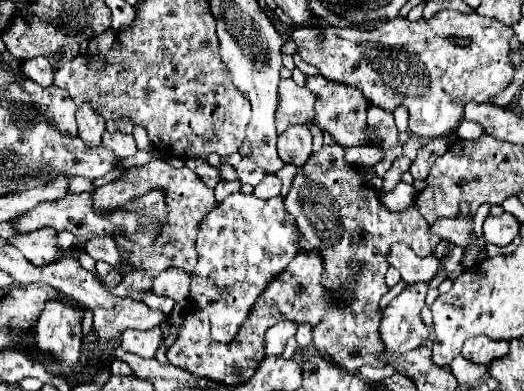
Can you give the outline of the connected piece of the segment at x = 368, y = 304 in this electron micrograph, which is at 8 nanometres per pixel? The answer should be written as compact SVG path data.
M323 134L323 148L313 152L311 160L297 170L285 198L285 210L295 218L301 232L299 250L323 258L321 284L329 292L329 298L333 298L329 314L313 328L317 350L349 372L357 372L363 364L381 364L385 344L379 334L379 302L389 292L385 284L385 256L395 242L405 242L413 250L419 250L417 254L427 256L433 254L439 238L429 234L429 224L419 214L415 202L403 212L387 210L379 202L379 192L363 180L357 166L347 164L345 150L329 134Z

